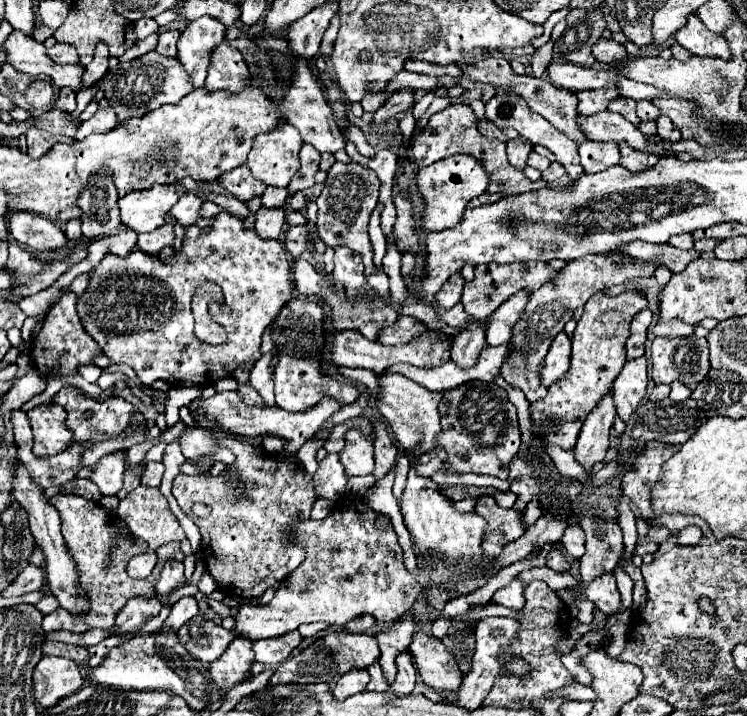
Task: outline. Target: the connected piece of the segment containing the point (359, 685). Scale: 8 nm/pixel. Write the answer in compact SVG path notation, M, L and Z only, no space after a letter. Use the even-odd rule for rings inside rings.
M353 668L349 672L345 672L339 682L335 684L335 690L333 690L333 696L343 700L343 698L349 698L353 694L359 694L365 690L369 682L369 672L365 668Z

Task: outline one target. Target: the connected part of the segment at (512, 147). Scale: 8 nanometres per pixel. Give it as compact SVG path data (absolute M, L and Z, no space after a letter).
M523 138L509 140L509 142L507 142L509 162L511 162L515 168L519 168L519 170L523 170L523 168L527 166L527 156L529 156L529 152L531 152L531 150L533 150L533 144L525 142Z

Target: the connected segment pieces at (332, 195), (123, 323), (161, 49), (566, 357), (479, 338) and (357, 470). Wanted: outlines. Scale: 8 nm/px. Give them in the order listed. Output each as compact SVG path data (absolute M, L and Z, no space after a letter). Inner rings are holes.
M335 162L331 166L331 170L327 172L327 182L317 198L317 206L319 206L317 232L323 238L323 242L329 246L343 244L343 246L349 246L351 250L363 254L369 286L375 290L375 294L379 298L387 300L389 298L389 280L383 272L377 272L373 268L373 260L371 260L373 248L371 248L371 242L367 236L367 224L369 224L369 216L371 216L373 208L377 206L377 196L379 196L379 182L377 182L377 174L371 168L355 164L355 162L349 162L349 164Z
M221 212L209 234L201 234L197 240L191 240L191 250L183 244L183 250L167 264L163 264L157 256L141 250L127 254L127 268L119 258L119 266L115 266L109 276L109 290L87 290L81 294L79 314L83 318L83 326L99 342L101 350L115 364L129 364L143 384L151 384L153 380L161 378L175 386L211 386L215 380L231 376L239 362L253 366L253 362L261 358L259 348L265 328L271 324L275 314L279 314L283 304L293 298L293 282L289 274L293 258L289 256L287 262L287 256L289 254L279 240L263 240L257 236L255 228L245 228L245 218ZM205 282L213 282L223 288L223 305L217 304L219 308L210 311L213 319L222 324L227 332L227 342L220 345L201 342L193 334L191 298Z
M177 30L159 32L159 44L157 44L155 52L159 52L161 56L167 56L167 58L177 58L177 40L179 40Z
M559 332L541 366L539 372L541 384L551 386L553 382L557 382L569 370L569 360L571 360L571 340L567 338L565 332Z
M489 318L485 322L471 320L471 326L461 330L453 338L451 358L455 358L455 362L459 362L459 366L473 366L475 364L475 358L481 354L481 350L485 346L487 326L489 326Z
M349 428L345 434L345 448L339 454L341 464L345 466L345 474L347 476L365 476L373 472L373 440L369 436L375 436L375 432L371 434L363 434L359 428Z

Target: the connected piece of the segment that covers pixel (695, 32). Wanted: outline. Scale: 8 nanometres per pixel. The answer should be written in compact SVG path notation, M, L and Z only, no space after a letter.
M691 14L687 24L675 34L675 40L695 56L713 56L725 62L731 58L727 40L717 34L711 34L711 30L703 26L697 14Z

